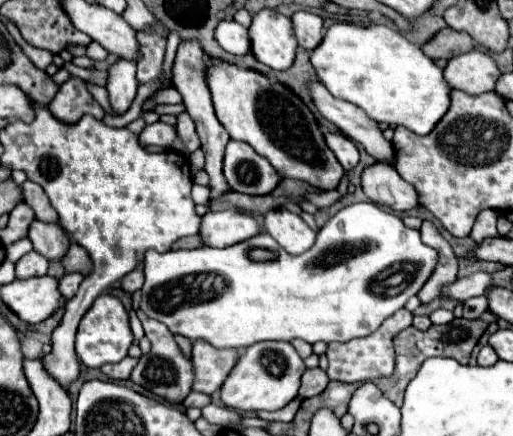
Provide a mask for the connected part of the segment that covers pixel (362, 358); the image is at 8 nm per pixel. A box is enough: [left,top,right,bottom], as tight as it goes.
[327,309,413,383]

